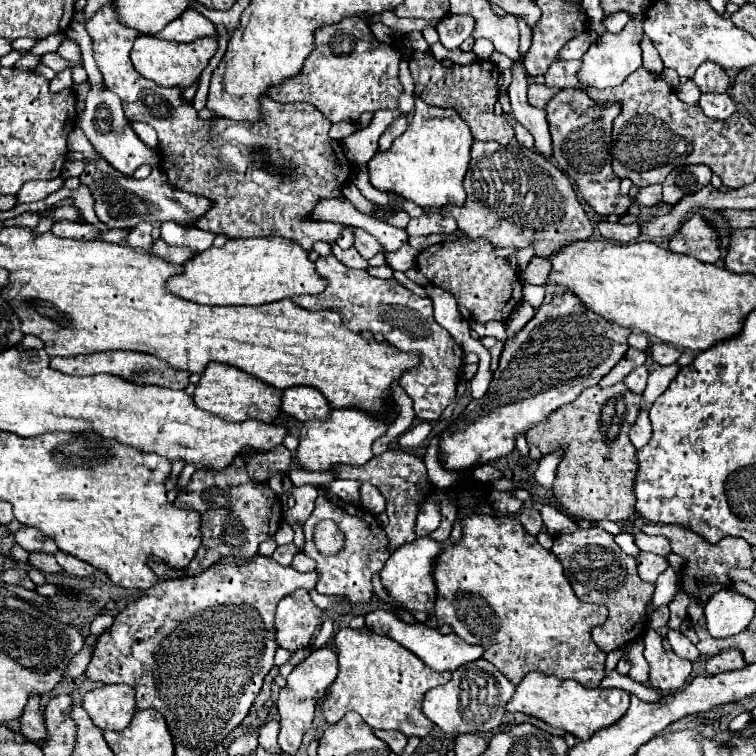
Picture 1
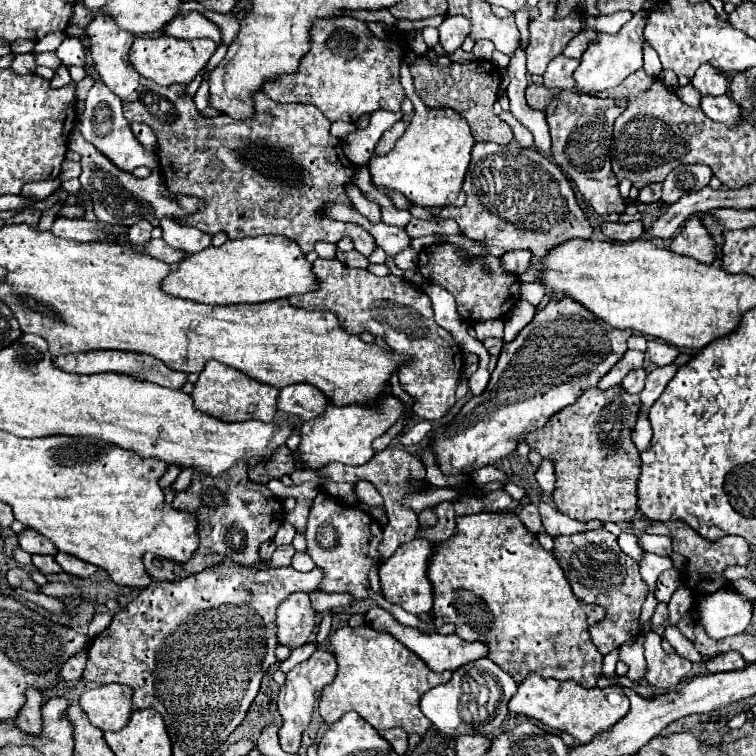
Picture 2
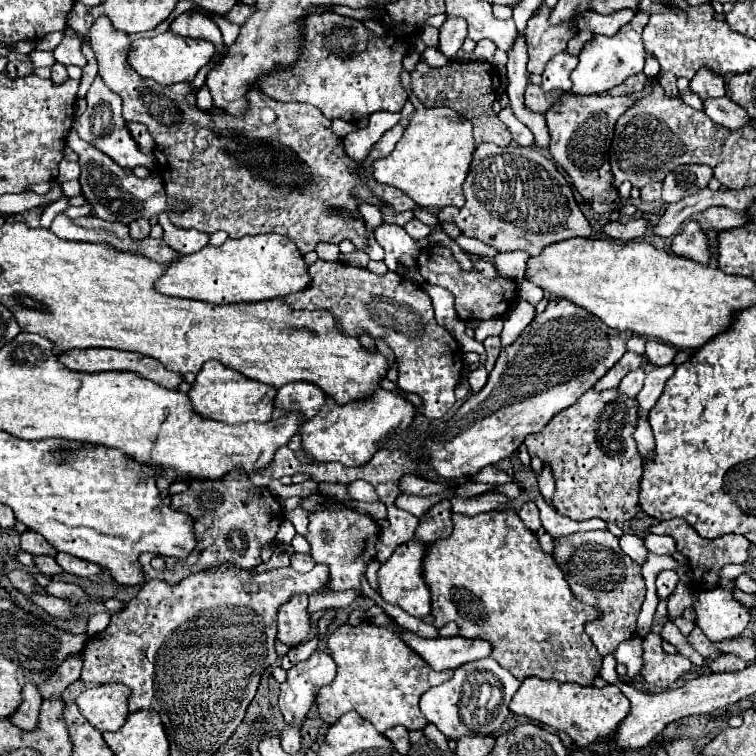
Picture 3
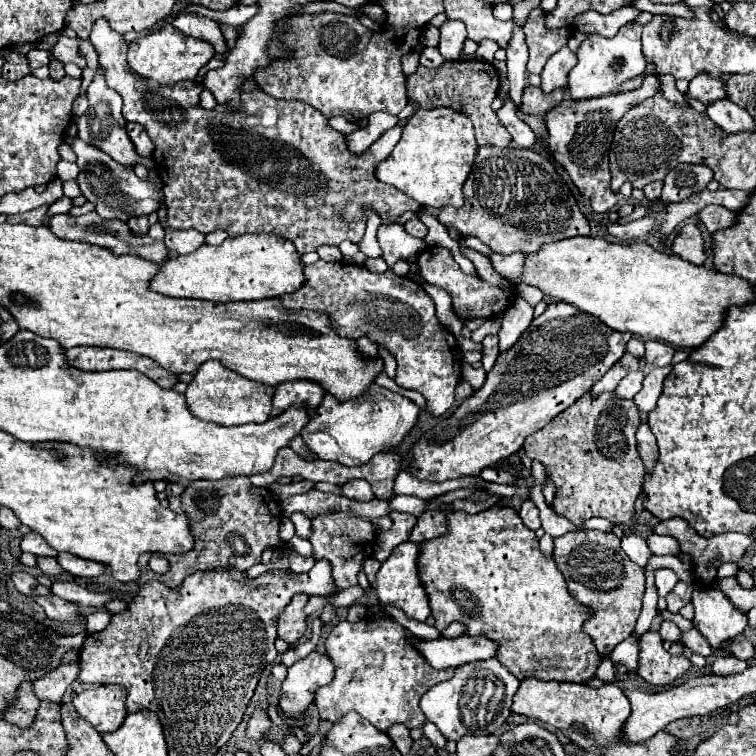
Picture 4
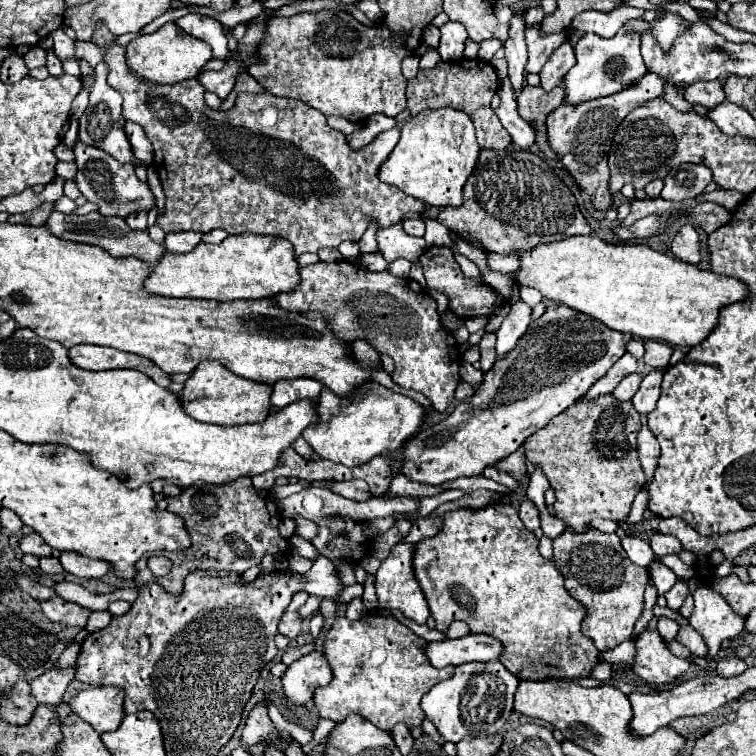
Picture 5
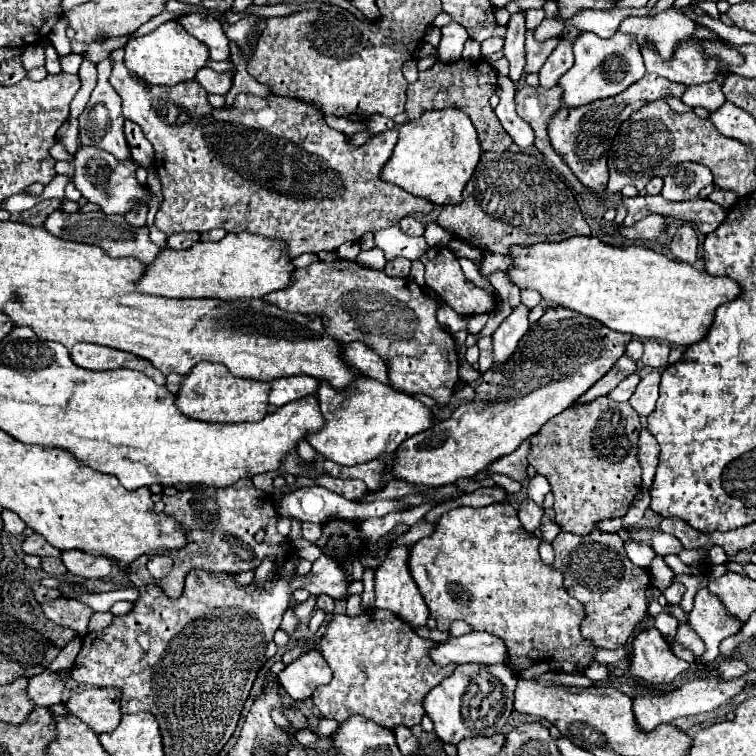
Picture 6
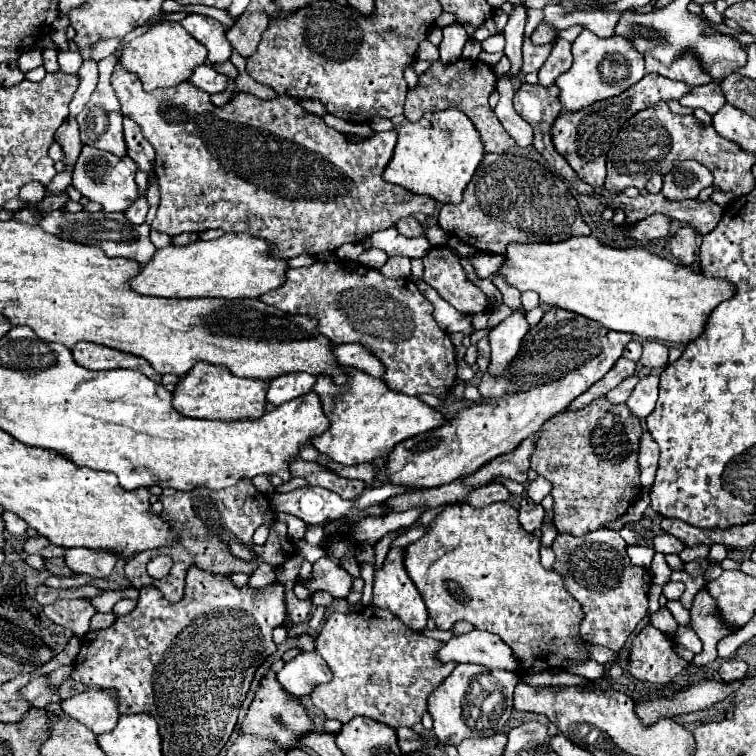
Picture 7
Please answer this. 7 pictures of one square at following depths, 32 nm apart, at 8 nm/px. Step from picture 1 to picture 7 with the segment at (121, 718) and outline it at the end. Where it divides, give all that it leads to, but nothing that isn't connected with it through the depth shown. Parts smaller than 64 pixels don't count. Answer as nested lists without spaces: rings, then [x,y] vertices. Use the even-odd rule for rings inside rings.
[[[86,690],[60,704],[68,716],[86,724],[96,736],[114,730],[120,718],[114,690]]]

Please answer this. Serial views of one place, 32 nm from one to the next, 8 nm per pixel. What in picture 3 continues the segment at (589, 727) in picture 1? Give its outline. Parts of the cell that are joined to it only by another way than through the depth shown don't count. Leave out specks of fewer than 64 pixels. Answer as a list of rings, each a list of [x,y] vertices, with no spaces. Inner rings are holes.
[[[530,676],[520,684],[518,692],[514,694],[510,710],[538,720],[546,726],[552,726],[554,730],[566,732],[576,746],[588,746],[614,732],[620,720],[628,716],[628,698],[614,684],[608,684],[604,688],[586,688],[574,682],[562,684],[556,680],[542,680]]]

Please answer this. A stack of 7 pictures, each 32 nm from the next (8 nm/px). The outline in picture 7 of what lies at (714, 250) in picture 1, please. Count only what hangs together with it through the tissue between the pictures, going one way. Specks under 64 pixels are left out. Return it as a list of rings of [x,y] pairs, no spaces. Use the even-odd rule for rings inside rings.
[[[682,226],[670,242],[672,254],[682,262],[682,264],[692,264],[696,258],[696,232],[692,226]]]

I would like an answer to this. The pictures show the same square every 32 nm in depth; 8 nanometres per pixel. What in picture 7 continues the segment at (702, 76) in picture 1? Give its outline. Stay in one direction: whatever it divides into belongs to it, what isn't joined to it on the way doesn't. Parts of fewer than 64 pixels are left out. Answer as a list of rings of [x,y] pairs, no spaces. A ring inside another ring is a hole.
[[[710,82],[710,84],[702,84],[702,86],[694,86],[692,92],[686,92],[680,98],[682,106],[688,108],[704,108],[708,114],[716,114],[722,106],[724,106],[724,94],[720,90],[718,82]]]

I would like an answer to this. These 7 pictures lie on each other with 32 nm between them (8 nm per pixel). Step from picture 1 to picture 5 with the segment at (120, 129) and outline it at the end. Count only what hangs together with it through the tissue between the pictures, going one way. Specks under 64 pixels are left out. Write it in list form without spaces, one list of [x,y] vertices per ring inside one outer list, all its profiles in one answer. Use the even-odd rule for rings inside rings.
[[[100,62],[96,66],[96,76],[94,76],[94,84],[90,86],[90,104],[86,108],[86,112],[78,118],[78,138],[88,144],[88,146],[96,146],[102,148],[104,152],[108,152],[112,158],[116,158],[118,162],[134,162],[134,152],[132,146],[126,138],[124,132],[124,118],[122,118],[122,96],[108,86],[106,82],[108,76],[108,68],[104,68],[104,64]]]

